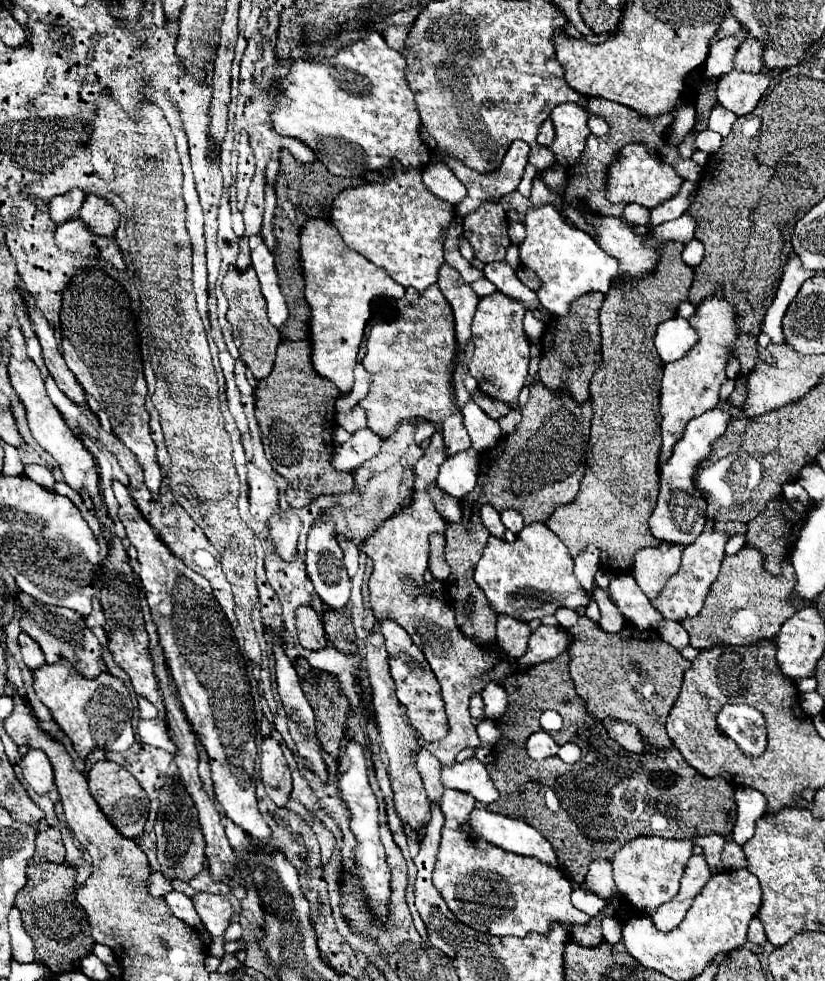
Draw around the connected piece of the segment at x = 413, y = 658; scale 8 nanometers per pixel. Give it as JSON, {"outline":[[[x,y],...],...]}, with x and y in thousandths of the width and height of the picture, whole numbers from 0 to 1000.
{"outline":[[[474,630],[462,632],[459,642],[467,648],[467,656],[469,656],[469,665],[472,665],[474,691],[479,693],[479,699],[481,699],[481,712],[493,722],[493,730],[496,730],[501,742],[505,742],[518,756],[535,754],[542,748],[539,720],[537,720],[532,695],[530,695],[522,679],[518,677],[510,661],[503,659],[498,654],[498,648],[493,646],[493,642],[486,640],[484,636],[479,636],[479,632],[474,632]]]}

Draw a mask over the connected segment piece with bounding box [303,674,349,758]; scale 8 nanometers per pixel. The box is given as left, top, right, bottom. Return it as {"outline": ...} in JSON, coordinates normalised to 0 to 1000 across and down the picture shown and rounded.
{"outline":[[[396,687],[396,699],[367,699],[367,705],[382,726],[384,752],[404,773],[411,769],[411,756],[418,750],[418,728],[423,724],[408,695]]]}

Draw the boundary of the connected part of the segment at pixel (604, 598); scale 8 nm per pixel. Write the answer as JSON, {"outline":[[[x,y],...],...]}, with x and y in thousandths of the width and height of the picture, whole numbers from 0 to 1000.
{"outline":[[[721,597],[719,599],[719,611],[724,615],[728,630],[726,632],[726,638],[733,642],[733,644],[750,644],[758,636],[758,628],[748,622],[748,618],[738,612],[736,603],[728,599]]]}

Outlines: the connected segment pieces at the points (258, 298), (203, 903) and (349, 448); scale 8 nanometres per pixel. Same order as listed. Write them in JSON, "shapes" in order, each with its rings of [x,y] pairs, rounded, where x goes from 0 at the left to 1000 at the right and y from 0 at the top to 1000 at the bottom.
{"shapes":[[[[302,271],[297,275],[290,273],[278,273],[273,283],[270,283],[270,298],[278,306],[278,318],[275,318],[275,326],[280,330],[282,336],[282,347],[290,355],[292,367],[302,373],[302,377],[307,379],[307,383],[312,387],[324,385],[328,375],[331,375],[331,367],[333,367],[333,357],[341,349],[341,340],[336,334],[328,332],[326,324],[324,324],[324,308],[321,302],[316,300],[316,292],[312,285],[309,275]]],[[[236,911],[234,924],[239,932],[244,934],[251,950],[258,954],[258,960],[252,966],[252,970],[261,977],[270,977],[270,952],[282,936],[282,926],[273,913],[265,911]]],[[[433,438],[425,442],[421,451],[406,455],[401,473],[406,475],[406,479],[428,481],[428,477],[433,477],[440,469],[455,465],[459,461],[459,455],[462,455],[462,446],[455,440]]]]}

